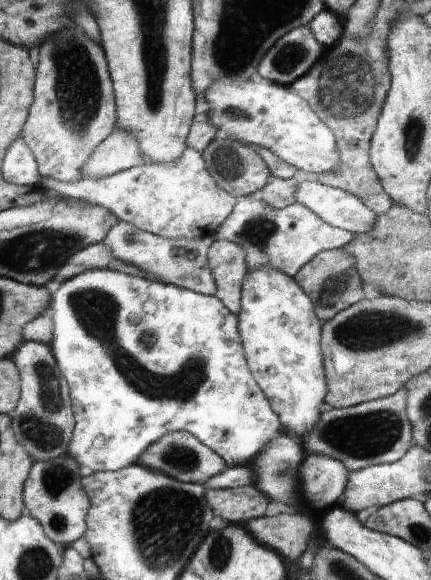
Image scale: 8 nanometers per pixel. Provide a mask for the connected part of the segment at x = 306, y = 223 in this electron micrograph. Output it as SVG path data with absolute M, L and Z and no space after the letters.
M250 196L238 198L232 213L214 230L214 240L226 239L236 243L244 255L249 271L270 267L294 277L299 269L322 251L341 248L350 243L354 232L337 228L322 221L304 205L293 202L284 209L276 209L261 199Z

